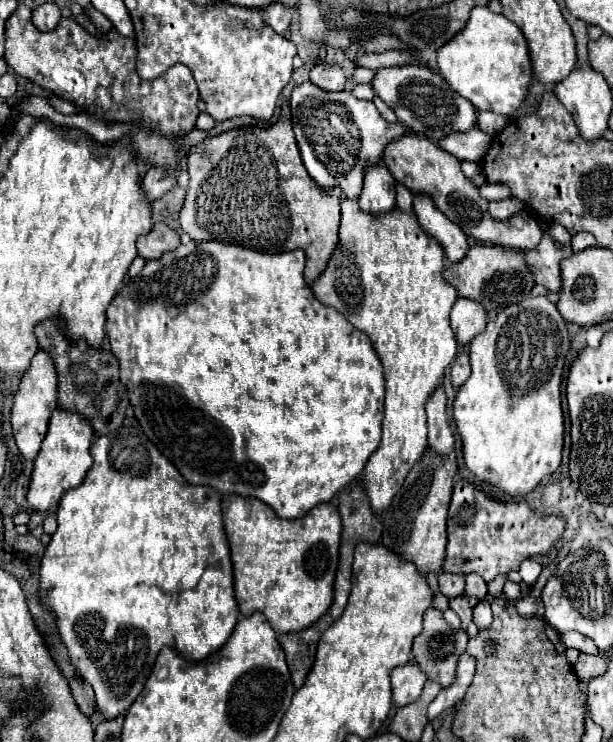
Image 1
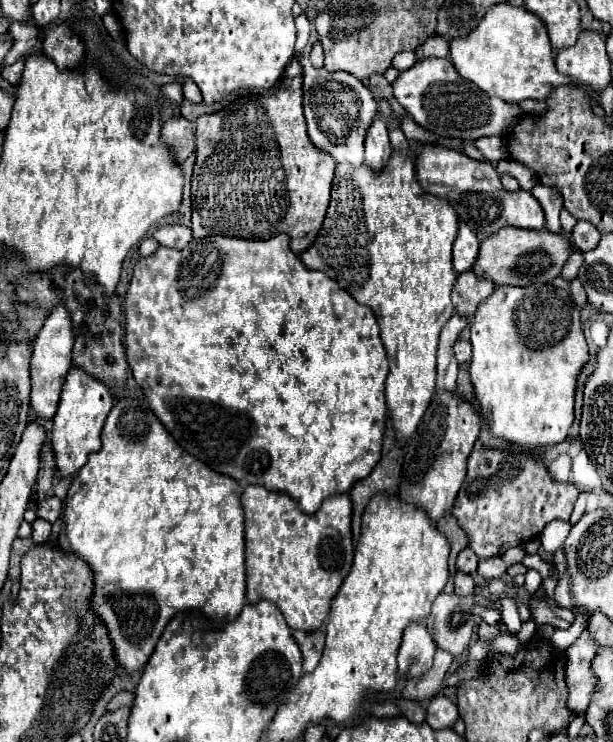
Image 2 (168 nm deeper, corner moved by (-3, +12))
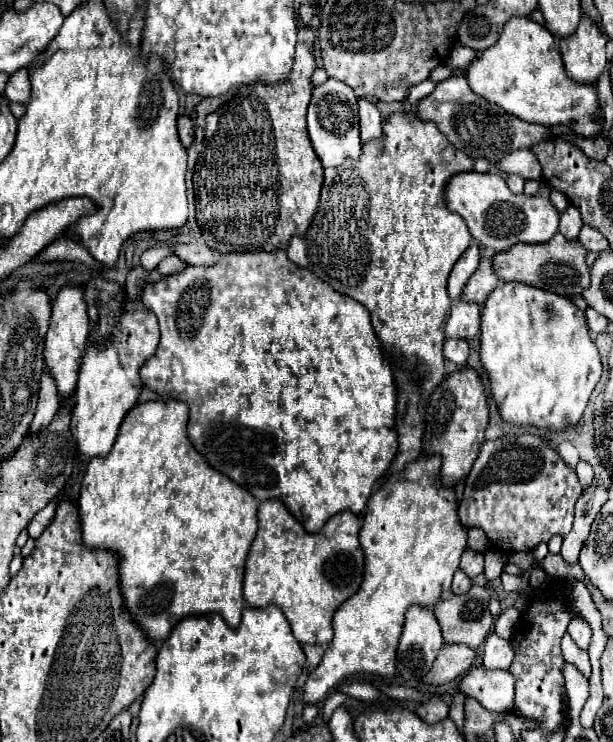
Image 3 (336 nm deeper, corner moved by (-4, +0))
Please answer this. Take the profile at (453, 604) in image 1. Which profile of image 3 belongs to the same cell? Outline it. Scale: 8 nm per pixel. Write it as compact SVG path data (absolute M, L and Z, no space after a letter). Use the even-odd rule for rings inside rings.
M457 570L455 572L455 578L453 578L453 586L451 586L451 590L453 590L453 594L465 594L469 588L471 588L471 578L463 572L463 570Z

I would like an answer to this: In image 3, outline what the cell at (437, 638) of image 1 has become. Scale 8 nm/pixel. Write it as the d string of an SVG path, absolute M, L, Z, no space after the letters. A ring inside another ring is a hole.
M473 584L463 596L439 600L435 606L435 616L447 644L467 644L475 650L481 646L493 626L489 598L491 596L485 586Z

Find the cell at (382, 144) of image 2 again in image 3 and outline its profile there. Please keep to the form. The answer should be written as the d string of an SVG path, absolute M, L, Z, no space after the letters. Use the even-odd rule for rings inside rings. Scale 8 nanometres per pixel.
M359 98L359 126L361 126L361 140L363 142L381 136L381 128L383 128L381 112L367 98Z

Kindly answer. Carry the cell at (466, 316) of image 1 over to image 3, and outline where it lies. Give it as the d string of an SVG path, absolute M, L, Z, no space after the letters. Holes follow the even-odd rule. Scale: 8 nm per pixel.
M483 254L481 262L479 262L479 268L471 276L471 280L467 282L467 288L463 290L461 298L463 300L475 300L477 304L483 304L487 300L487 296L491 294L491 290L495 290L499 284L501 284L501 280L493 272L491 254Z

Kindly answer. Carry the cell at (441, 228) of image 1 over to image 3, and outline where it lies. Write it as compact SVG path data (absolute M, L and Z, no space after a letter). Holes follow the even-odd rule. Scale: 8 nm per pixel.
M471 246L467 248L467 252L455 262L451 274L449 274L449 282L447 282L447 292L451 300L457 300L463 294L463 288L469 280L469 276L475 272L475 268L479 266L479 248Z

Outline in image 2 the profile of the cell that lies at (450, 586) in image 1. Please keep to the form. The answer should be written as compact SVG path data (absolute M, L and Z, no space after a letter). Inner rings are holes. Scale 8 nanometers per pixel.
M464 548L458 558L456 558L456 568L464 574L474 574L478 568L478 558L474 556L474 552L470 552L470 548Z

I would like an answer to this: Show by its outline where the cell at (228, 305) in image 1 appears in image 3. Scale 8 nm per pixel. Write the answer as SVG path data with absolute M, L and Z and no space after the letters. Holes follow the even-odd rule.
M285 250L223 254L215 266L189 266L179 274L165 276L159 282L147 284L143 290L143 304L147 306L147 310L155 312L161 328L161 342L157 346L157 352L147 360L147 366L141 368L143 384L163 396L181 400L189 406L191 442L215 470L249 490L257 500L283 500L287 510L303 524L307 532L319 532L331 516L343 510L351 510L355 514L363 512L375 484L389 470L389 464L393 462L397 452L397 384L391 372L391 360L389 356L385 356L383 344L377 338L371 326L369 312L363 304L335 292L327 282L319 280L307 268L291 264Z

